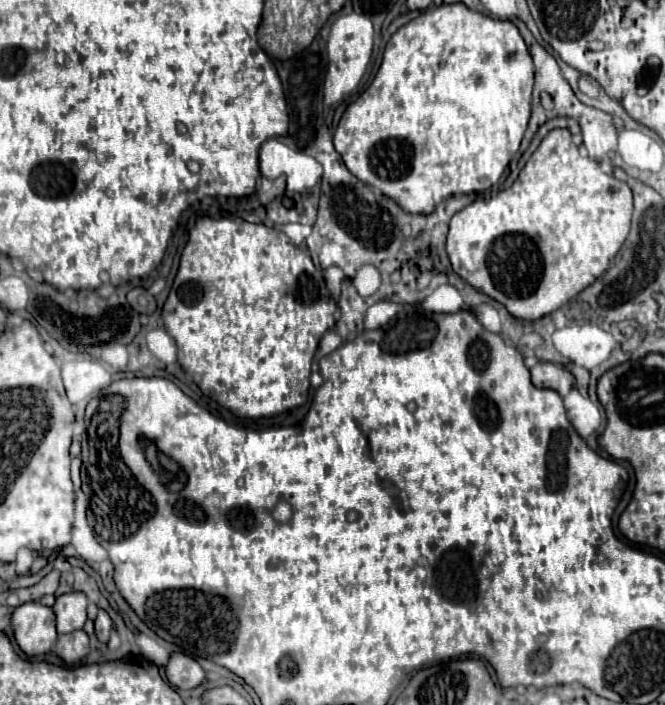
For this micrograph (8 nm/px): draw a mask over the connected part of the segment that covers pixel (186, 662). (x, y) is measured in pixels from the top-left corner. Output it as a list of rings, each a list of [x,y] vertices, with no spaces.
[[[183,653],[171,655],[165,673],[167,673],[169,683],[175,685],[177,689],[195,689],[207,679],[205,669],[195,659],[191,659]]]

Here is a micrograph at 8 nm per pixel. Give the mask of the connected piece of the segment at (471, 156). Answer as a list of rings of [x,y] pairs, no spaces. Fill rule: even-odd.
[[[453,3],[453,5],[441,5],[441,7],[429,7],[425,9],[417,19],[409,21],[401,29],[393,33],[385,47],[383,63],[373,79],[373,85],[369,85],[357,99],[347,107],[343,113],[333,143],[335,149],[341,153],[347,169],[361,179],[363,183],[371,183],[375,189],[383,191],[389,199],[397,201],[407,213],[431,213],[437,203],[443,199],[455,195],[455,193],[481,193],[491,189],[507,169],[511,157],[519,151],[523,133],[529,123],[529,113],[531,113],[531,91],[533,91],[533,79],[535,79],[535,65],[529,55],[529,49],[519,33],[519,29],[511,21],[499,21],[491,19],[487,15],[475,13],[467,9],[463,3]]]

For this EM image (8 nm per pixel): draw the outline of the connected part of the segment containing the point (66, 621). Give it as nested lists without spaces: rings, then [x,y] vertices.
[[[73,591],[67,595],[57,597],[53,611],[57,615],[57,631],[71,633],[83,629],[87,621],[87,595]]]

